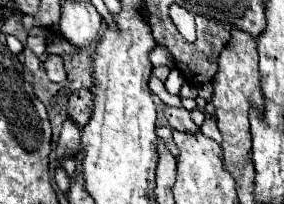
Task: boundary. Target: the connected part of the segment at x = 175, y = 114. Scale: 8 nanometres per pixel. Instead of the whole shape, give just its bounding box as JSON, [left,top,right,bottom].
[164,105,200,133]

